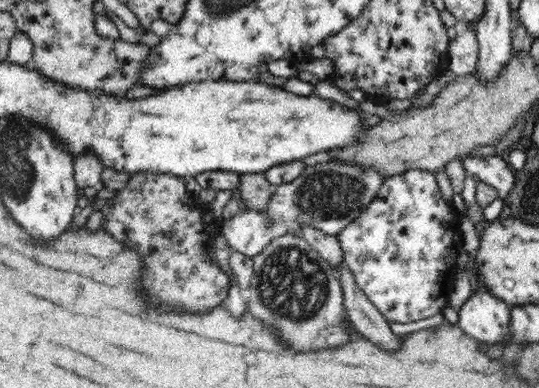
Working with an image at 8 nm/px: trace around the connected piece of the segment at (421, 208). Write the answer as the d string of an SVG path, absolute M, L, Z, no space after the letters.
M419 168L406 170L392 177L386 177L379 189L379 194L370 202L366 210L359 213L359 217L352 223L349 223L337 235L341 249L343 249L343 261L347 265L347 268L353 273L356 284L388 321L407 324L408 322L425 320L425 318L431 318L431 316L441 313L445 307L450 306L449 295L454 287L455 274L458 268L458 256L464 252L462 245L463 237L461 237L462 233L460 229L463 217L464 216L450 203L450 200L443 198L443 194L437 185L437 179L435 179L435 172Z

